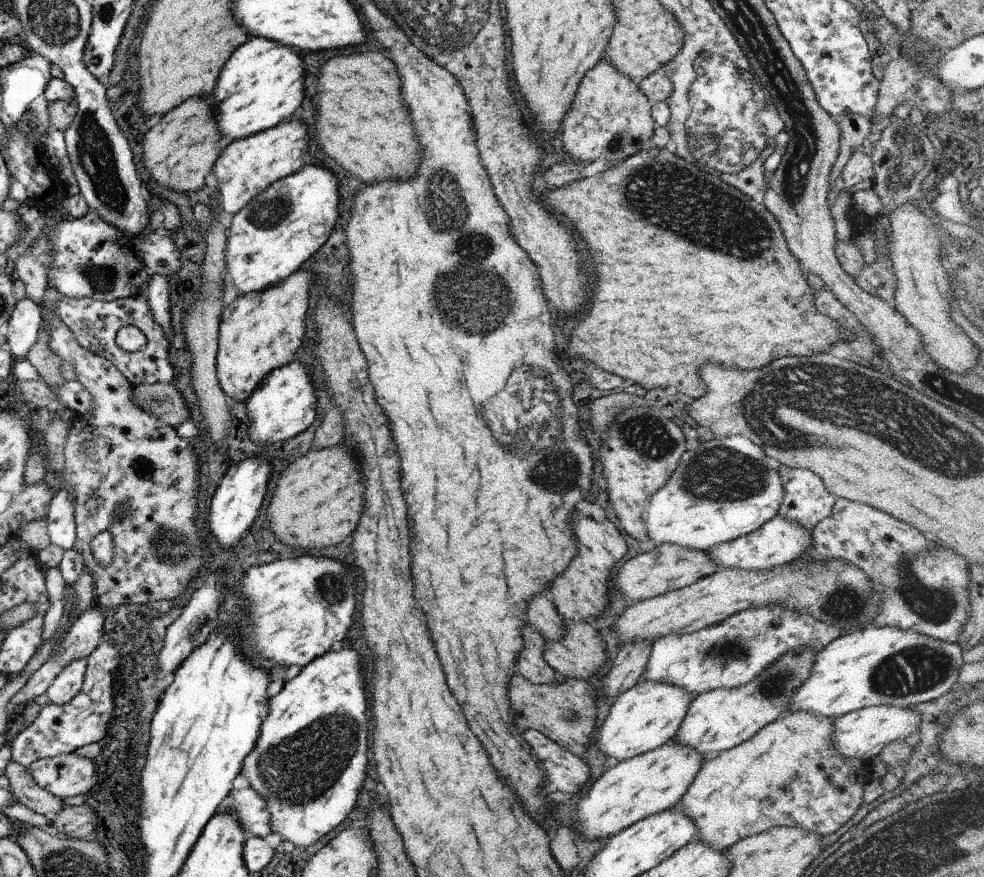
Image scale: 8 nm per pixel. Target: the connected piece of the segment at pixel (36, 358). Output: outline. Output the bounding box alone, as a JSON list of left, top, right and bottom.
[26,322,67,387]

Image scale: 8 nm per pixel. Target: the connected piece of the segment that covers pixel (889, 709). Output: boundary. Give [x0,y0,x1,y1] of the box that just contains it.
[835,705,921,761]

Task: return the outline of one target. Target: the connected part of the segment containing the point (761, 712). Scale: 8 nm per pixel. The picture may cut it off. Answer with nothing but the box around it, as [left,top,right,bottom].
[673,645,820,760]

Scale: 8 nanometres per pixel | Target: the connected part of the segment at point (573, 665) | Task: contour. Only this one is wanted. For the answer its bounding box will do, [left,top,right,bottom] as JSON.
[546,621,607,680]

